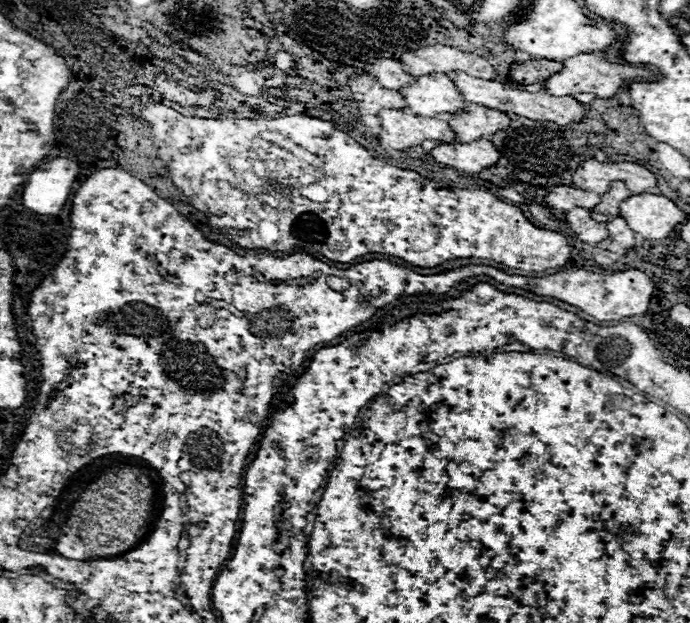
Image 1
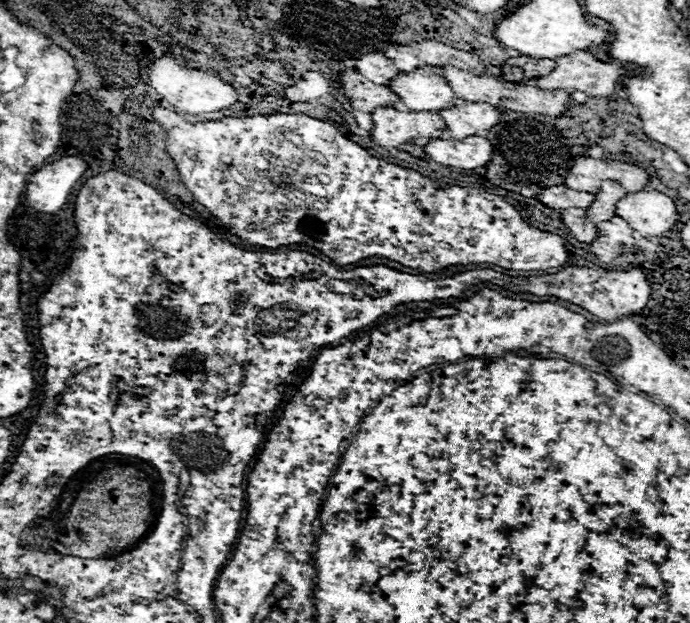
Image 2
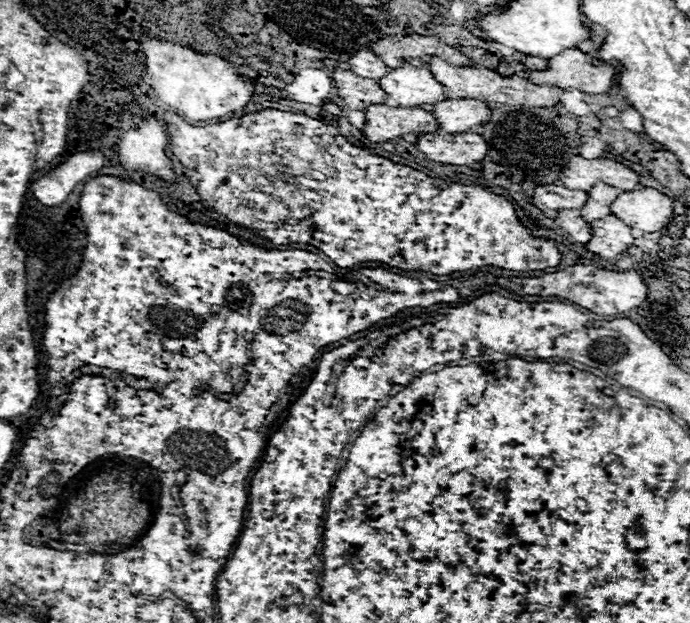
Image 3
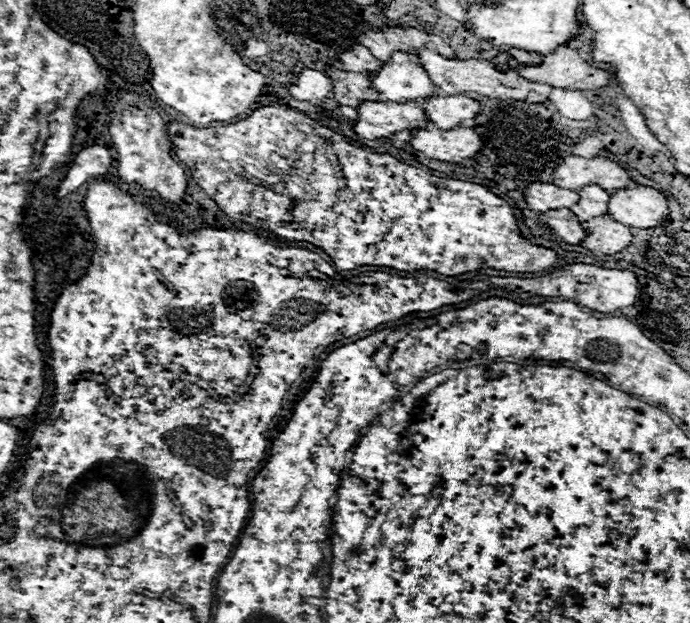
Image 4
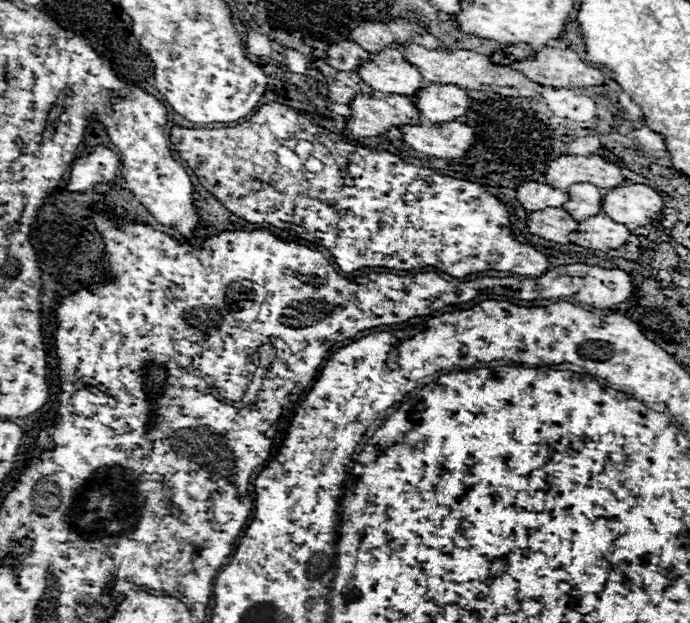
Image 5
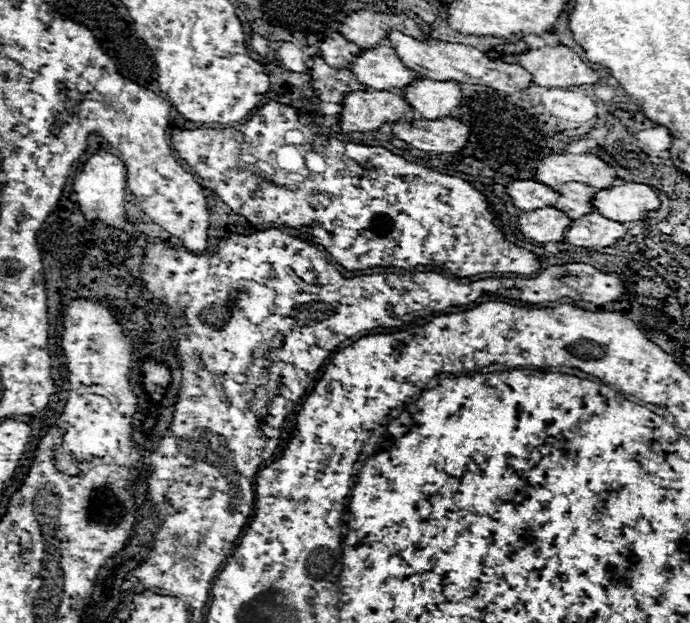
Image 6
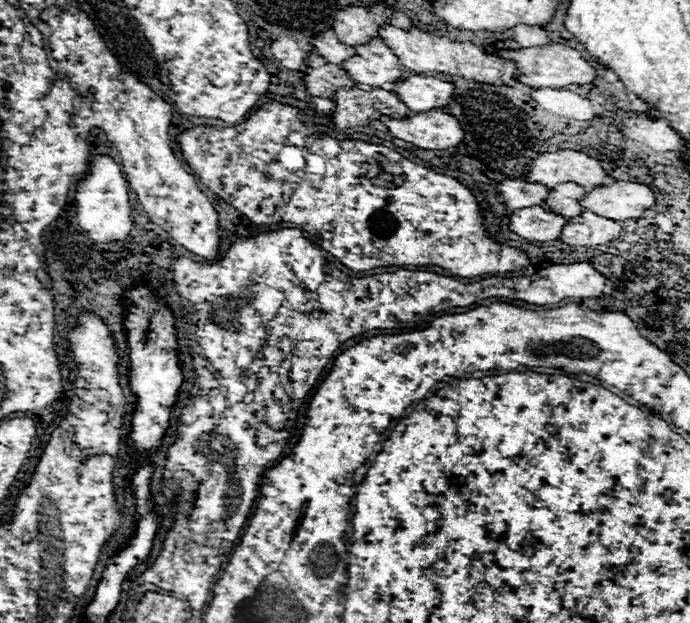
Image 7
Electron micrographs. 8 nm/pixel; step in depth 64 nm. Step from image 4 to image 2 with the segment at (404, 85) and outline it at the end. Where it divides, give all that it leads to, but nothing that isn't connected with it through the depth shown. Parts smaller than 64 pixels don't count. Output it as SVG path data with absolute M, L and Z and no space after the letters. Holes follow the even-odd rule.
M428 68L398 74L390 90L394 90L406 108L414 112L438 112L460 102L450 90L450 84L438 72Z

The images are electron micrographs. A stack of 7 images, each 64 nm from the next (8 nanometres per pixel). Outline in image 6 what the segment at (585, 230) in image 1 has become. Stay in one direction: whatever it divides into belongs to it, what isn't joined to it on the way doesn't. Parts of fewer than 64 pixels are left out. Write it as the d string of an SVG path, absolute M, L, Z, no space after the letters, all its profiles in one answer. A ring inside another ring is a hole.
M548 206L546 210L522 212L518 218L518 226L522 234L536 242L564 242L566 226L570 226L570 218L560 210Z

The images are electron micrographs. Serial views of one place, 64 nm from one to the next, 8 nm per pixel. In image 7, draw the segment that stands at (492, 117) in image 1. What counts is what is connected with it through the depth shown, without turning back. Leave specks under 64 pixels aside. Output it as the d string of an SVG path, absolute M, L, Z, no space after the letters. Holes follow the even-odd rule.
M410 74L394 84L396 96L414 112L444 110L454 98L454 84L432 76Z

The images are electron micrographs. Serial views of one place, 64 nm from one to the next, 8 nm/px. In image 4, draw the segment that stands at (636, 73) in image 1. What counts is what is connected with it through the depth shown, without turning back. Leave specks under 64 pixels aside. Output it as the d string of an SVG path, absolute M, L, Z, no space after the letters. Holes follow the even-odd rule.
M562 46L554 54L548 54L548 56L542 56L542 58L544 58L544 62L540 66L520 66L520 68L516 68L516 72L522 74L526 80L546 82L554 88L566 88L566 90L598 90L598 88L604 88L610 82L610 74L606 70L592 68L572 48Z

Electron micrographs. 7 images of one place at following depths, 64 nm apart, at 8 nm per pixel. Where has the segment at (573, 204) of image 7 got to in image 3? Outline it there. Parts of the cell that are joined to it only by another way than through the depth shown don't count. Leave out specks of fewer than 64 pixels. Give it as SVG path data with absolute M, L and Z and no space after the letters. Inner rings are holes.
M598 182L598 186L594 186L588 192L588 202L584 208L580 208L580 214L586 222L594 222L598 218L606 218L610 212L610 206L614 202L614 198L618 198L620 190L614 190L612 186L606 186L604 182Z

